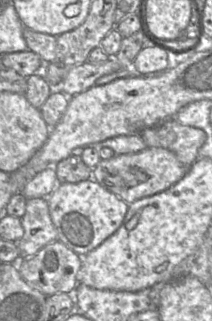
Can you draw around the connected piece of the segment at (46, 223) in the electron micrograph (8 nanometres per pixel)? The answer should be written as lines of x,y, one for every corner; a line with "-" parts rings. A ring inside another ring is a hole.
47,198
27,199
26,211
20,219
24,234
17,245
23,258
33,256
45,245
58,240

